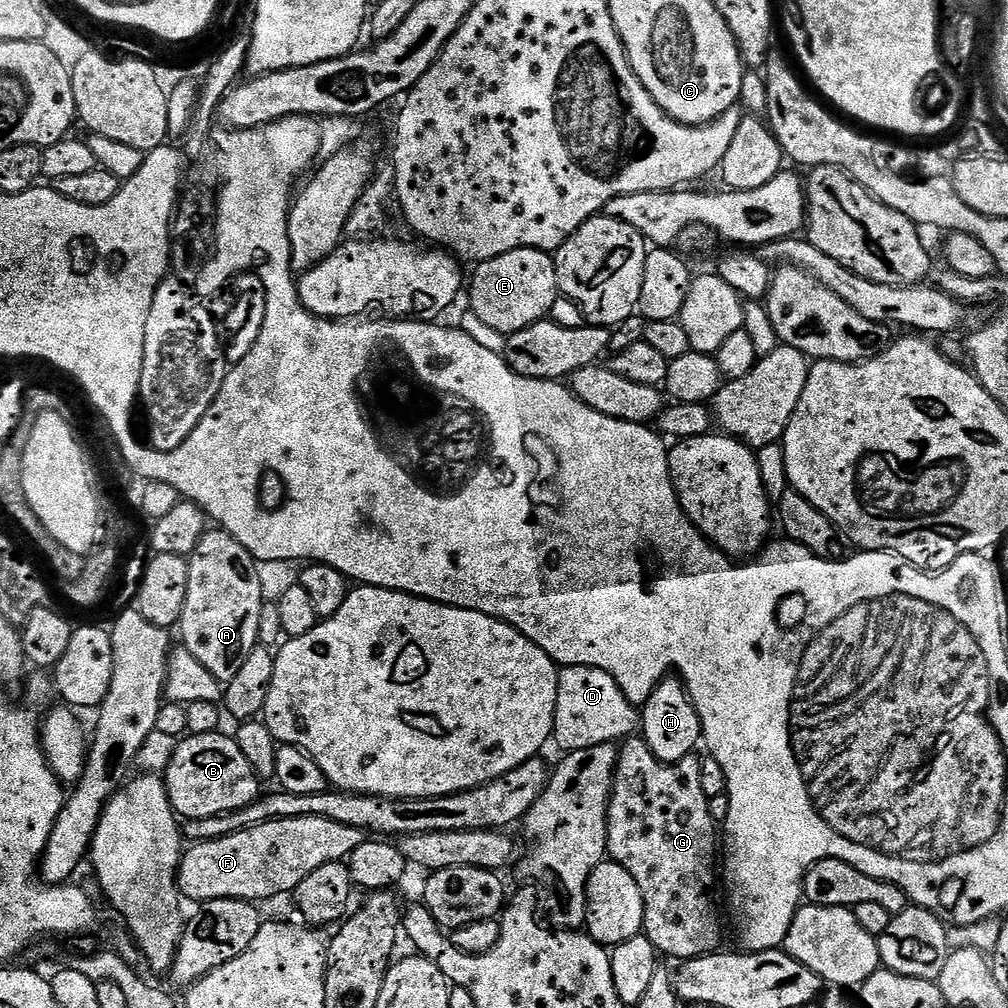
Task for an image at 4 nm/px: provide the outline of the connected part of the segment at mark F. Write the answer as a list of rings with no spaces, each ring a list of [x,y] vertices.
[[[303,816],[302,818],[286,818],[285,820],[271,820],[241,832],[235,832],[222,838],[201,840],[193,843],[180,859],[178,883],[180,891],[195,902],[205,900],[246,900],[261,902],[271,896],[284,896],[295,893],[302,882],[302,878],[314,874],[318,866],[339,864],[347,861],[358,846],[362,846],[366,833],[354,826],[342,826],[342,822],[330,822],[330,818],[317,816]]]

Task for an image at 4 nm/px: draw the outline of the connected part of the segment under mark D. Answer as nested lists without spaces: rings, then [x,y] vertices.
[[[564,666],[559,669],[558,702],[554,744],[565,753],[586,750],[586,746],[616,744],[631,737],[638,728],[638,708],[622,694],[618,682],[606,670],[586,666]]]

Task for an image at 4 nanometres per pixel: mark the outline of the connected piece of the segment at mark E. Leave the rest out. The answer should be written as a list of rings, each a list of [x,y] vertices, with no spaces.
[[[537,248],[510,250],[498,258],[475,265],[473,272],[476,273],[470,276],[470,288],[472,284],[471,311],[478,318],[482,318],[482,322],[486,322],[486,326],[505,334],[511,334],[538,323],[551,313],[558,289],[556,287],[556,261],[549,253],[539,252]]]

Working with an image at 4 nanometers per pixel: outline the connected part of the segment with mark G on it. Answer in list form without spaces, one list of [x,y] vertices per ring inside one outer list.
[[[628,738],[619,745],[620,757],[616,763],[616,777],[612,780],[612,793],[608,798],[608,856],[638,882],[638,890],[642,890],[644,903],[643,935],[648,937],[661,957],[673,956],[676,962],[693,960],[699,956],[711,956],[721,947],[720,944],[720,912],[716,909],[716,884],[718,888],[718,826],[710,818],[708,796],[702,790],[702,774],[700,773],[699,755],[693,754],[682,758],[676,764],[664,764],[648,748],[643,738]]]

